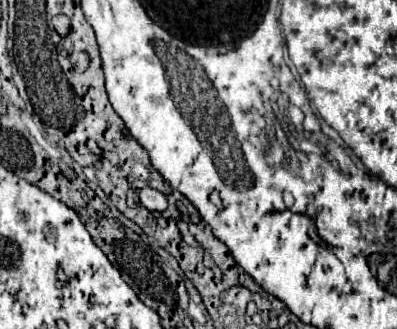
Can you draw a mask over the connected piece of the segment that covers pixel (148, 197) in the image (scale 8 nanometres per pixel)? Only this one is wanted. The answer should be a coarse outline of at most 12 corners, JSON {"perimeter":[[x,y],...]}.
{"perimeter":[[152,187],[140,189],[140,201],[146,209],[166,211],[168,199]]}

